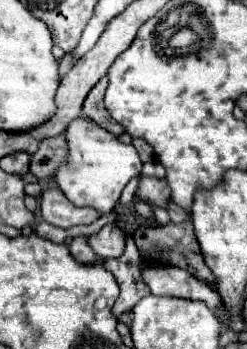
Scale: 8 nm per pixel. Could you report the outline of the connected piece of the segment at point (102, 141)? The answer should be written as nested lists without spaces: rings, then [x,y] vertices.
[[[76,118],[68,126],[68,162],[60,166],[56,172],[56,182],[60,190],[72,198],[76,206],[92,206],[100,210],[100,214],[112,212],[118,202],[124,186],[142,172],[142,162],[134,146],[126,146],[116,140],[114,134],[98,126],[88,118]]]

